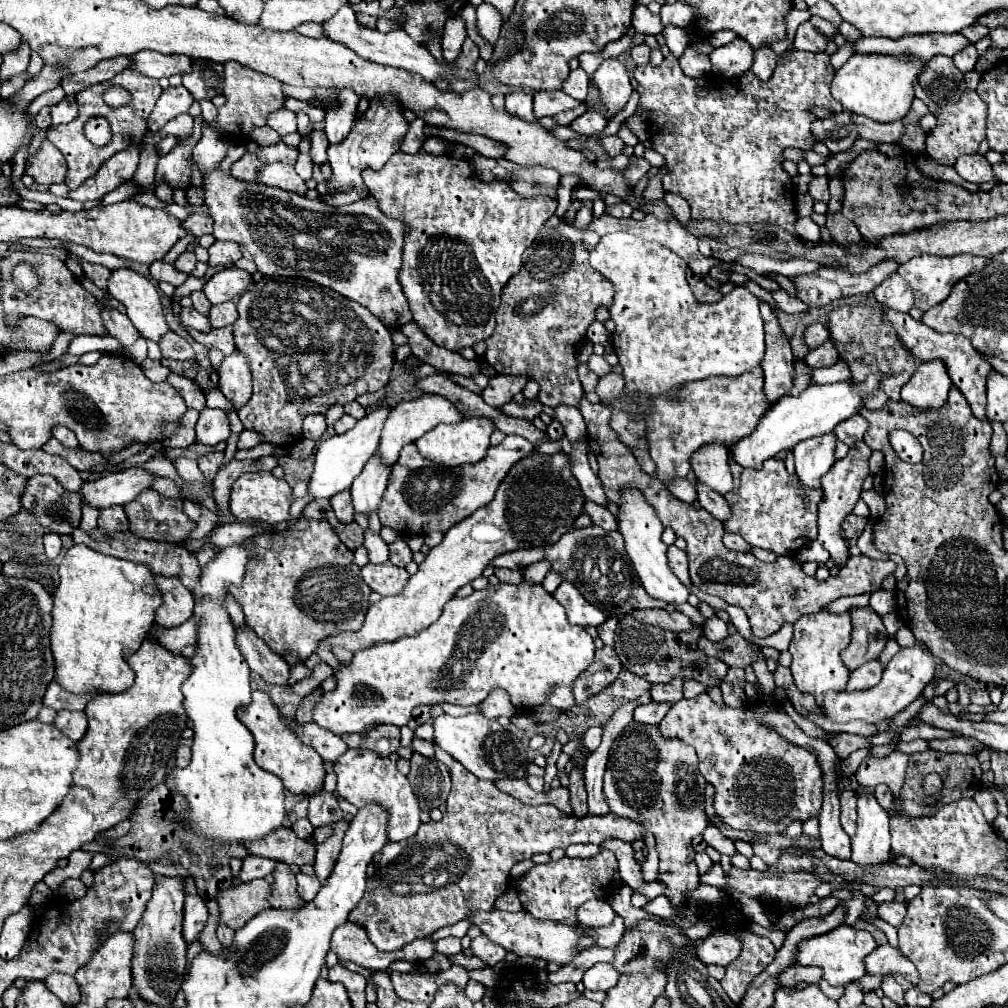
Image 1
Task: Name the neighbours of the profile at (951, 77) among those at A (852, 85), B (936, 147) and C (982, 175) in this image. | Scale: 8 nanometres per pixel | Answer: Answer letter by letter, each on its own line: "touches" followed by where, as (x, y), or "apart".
A: touches (920, 72)
B: touches (952, 102)
C: apart

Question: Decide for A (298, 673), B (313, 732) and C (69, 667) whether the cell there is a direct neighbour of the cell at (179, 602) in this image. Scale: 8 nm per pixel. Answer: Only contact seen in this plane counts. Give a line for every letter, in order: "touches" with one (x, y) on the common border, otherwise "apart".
A: apart
B: apart
C: touches (161, 598)

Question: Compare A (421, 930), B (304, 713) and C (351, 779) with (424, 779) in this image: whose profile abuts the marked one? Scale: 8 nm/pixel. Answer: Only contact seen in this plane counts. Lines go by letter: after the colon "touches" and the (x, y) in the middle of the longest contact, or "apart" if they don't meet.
A: touches (448, 773)
B: apart
C: touches (412, 788)

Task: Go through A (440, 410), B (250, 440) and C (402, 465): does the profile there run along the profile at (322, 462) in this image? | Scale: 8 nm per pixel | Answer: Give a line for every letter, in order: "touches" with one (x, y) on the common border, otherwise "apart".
A: touches (382, 428)
B: apart
C: apart

